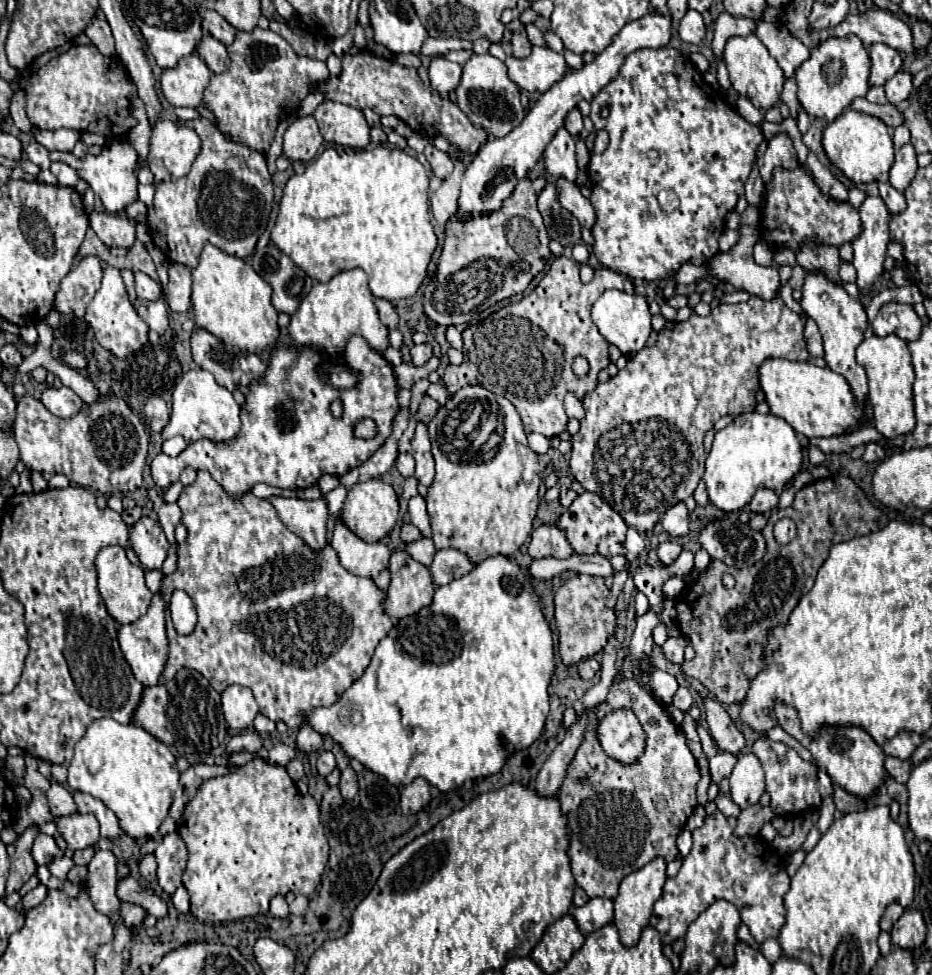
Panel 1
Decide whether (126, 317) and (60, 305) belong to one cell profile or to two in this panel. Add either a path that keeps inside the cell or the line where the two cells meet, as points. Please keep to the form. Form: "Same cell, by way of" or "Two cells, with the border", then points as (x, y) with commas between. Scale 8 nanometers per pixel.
Two cells, with the border (84, 318), (88, 305), (92, 302), (94, 295), (98, 292), (98, 289), (100, 289), (101, 287), (103, 270)

